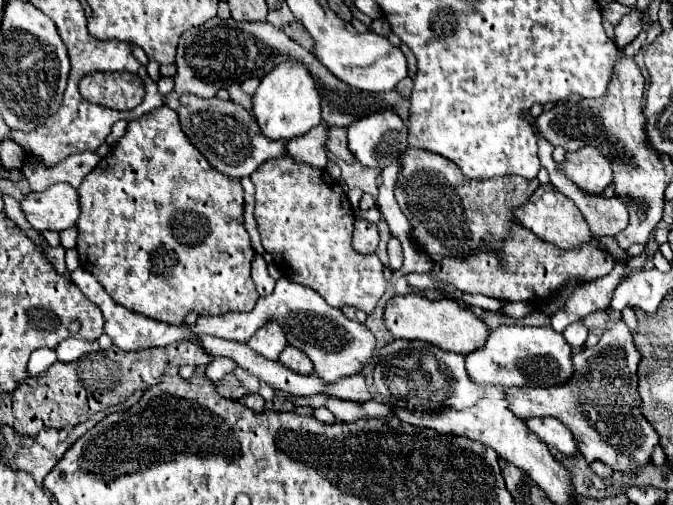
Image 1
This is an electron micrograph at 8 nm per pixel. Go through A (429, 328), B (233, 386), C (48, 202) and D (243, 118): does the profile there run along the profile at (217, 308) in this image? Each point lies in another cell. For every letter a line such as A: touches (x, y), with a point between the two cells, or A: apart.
A: apart
B: apart
C: touches (79, 206)
D: touches (200, 151)

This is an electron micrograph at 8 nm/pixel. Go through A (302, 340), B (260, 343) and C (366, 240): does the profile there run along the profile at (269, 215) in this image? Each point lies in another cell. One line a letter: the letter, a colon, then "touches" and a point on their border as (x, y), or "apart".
A: touches (312, 289)
B: apart
C: touches (351, 241)

